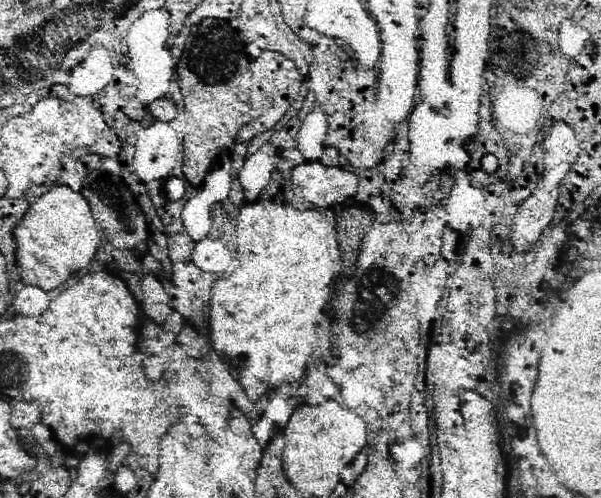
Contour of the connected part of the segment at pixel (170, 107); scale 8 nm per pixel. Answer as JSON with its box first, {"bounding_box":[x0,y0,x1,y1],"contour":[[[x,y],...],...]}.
{"bounding_box":[149,98,177,122],"contour":[[[161,98],[161,100],[155,100],[149,104],[149,110],[151,114],[157,118],[157,120],[163,120],[163,122],[169,122],[173,120],[173,116],[177,114],[177,106],[173,100],[169,98]]]}

